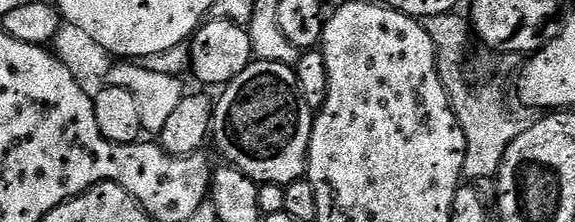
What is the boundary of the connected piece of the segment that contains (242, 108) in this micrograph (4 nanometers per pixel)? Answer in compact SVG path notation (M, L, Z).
M254 60L247 68L243 68L243 72L239 72L239 76L235 76L235 80L228 82L220 94L221 99L218 97L213 107L211 142L217 145L218 152L225 157L222 159L228 165L236 166L258 184L269 183L282 187L306 173L315 114L299 92L294 67Z

